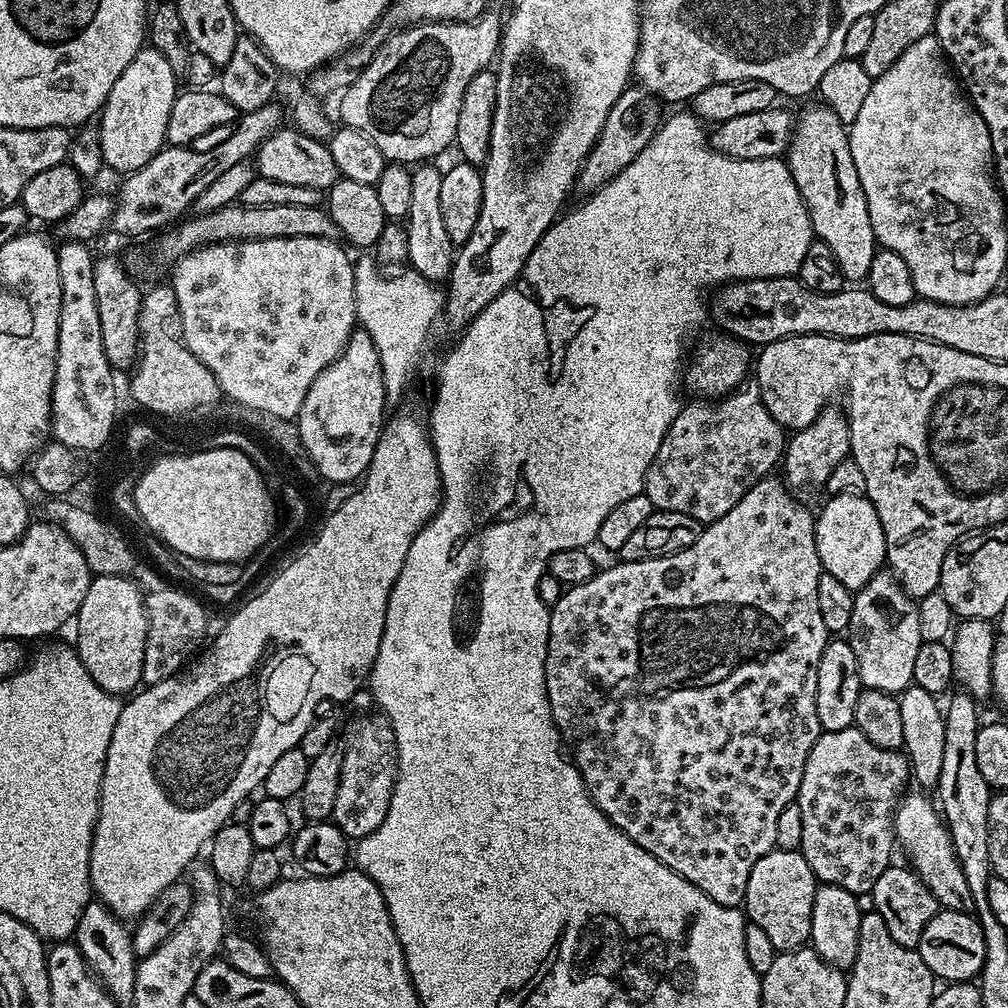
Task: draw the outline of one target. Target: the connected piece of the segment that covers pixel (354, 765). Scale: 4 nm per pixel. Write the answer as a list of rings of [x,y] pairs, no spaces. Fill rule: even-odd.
[[[372,714],[368,718],[356,733],[351,733],[330,817],[331,823],[339,826],[345,836],[353,841],[361,840],[382,826],[386,810],[390,810],[390,798],[396,781],[396,739],[392,721],[383,714]]]

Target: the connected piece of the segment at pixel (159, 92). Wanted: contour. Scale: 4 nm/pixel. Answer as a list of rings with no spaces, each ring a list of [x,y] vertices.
[[[151,46],[141,48],[130,66],[118,74],[118,82],[114,82],[98,116],[102,158],[109,169],[112,167],[119,174],[136,172],[165,147],[166,126],[178,95],[176,84],[178,78],[174,70],[170,70],[170,62]]]

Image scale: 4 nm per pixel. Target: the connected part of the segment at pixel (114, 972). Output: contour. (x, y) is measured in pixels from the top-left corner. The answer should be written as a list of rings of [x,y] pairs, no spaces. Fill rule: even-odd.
[[[90,902],[78,918],[74,943],[84,955],[84,961],[94,973],[105,990],[116,999],[117,1005],[128,1006],[132,1003],[136,966],[138,957],[132,945],[132,932],[124,929],[125,921],[115,916],[107,906],[99,902]]]

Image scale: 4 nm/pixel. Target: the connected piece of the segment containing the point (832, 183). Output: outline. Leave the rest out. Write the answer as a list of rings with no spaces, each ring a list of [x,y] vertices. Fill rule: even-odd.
[[[823,106],[808,108],[798,116],[791,136],[791,143],[786,151],[788,172],[794,178],[794,186],[798,186],[798,194],[808,211],[815,239],[826,242],[834,262],[838,262],[838,270],[845,281],[864,282],[870,274],[870,262],[874,262],[878,251],[876,235],[870,226],[870,210],[866,206],[866,194],[862,190],[862,182],[858,182],[858,170],[854,170],[854,154],[850,154],[848,128],[834,114],[834,110]]]

